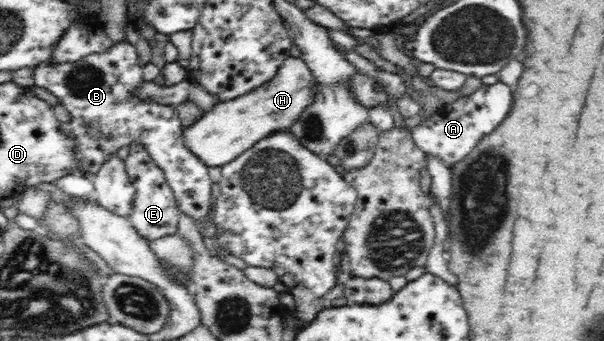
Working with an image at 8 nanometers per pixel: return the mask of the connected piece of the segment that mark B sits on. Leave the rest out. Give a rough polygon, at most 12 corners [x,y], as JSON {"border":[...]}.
{"border":[[122,40],[78,62],[36,66],[71,119],[90,179],[139,142],[202,236],[210,168],[184,144],[176,105],[133,96],[137,47]]}

